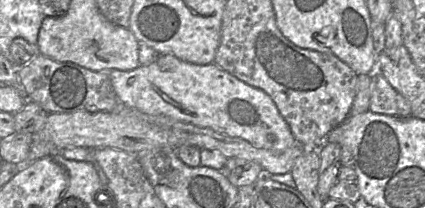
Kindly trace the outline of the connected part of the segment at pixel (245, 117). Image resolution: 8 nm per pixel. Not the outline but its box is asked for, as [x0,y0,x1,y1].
[109,54,297,153]

